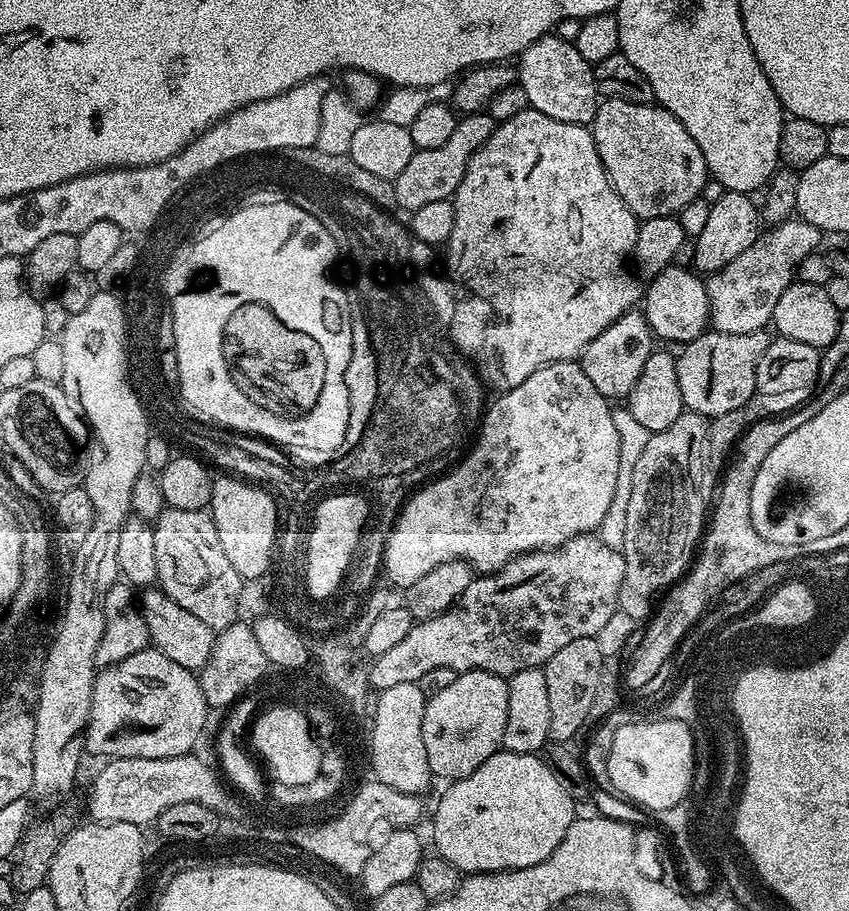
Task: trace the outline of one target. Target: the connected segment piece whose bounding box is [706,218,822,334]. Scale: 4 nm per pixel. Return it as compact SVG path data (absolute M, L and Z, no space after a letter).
M799 218L784 220L761 231L750 250L742 250L730 266L707 277L708 297L712 303L711 327L726 334L750 334L767 329L772 323L774 305L782 298L782 290L797 279L802 258L821 247L820 239L820 229Z

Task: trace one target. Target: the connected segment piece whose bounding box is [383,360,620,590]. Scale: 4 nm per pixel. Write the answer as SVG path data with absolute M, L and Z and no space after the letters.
M563 360L542 366L538 370L534 370L534 374L530 374L530 378L526 378L526 382L522 382L522 386L514 386L508 392L500 392L497 397L493 404L491 401L487 405L480 422L478 435L467 455L451 470L443 473L439 478L425 483L419 490L413 491L407 497L403 507L400 508L384 547L383 571L389 585L406 590L418 578L422 578L422 574L428 574L430 570L434 570L434 566L451 560L464 560L480 574L499 572L515 556L525 556L528 552L560 548L566 541L573 540L575 536L592 534L597 531L610 506L610 500L614 496L620 458L620 438L611 418L613 409L610 407L609 401L602 394L598 394L598 390L594 390L590 378L586 378L586 374L581 370L576 360Z

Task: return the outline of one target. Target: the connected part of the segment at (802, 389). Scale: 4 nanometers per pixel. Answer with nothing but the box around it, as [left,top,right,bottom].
[756,336,822,414]

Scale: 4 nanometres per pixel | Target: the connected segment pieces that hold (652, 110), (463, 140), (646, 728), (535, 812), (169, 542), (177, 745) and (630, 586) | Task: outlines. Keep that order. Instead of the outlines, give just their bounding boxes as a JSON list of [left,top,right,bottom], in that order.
[[590,99,710,221],[394,111,497,213],[608,718,698,813],[432,750,578,874],[154,507,242,634],[86,646,210,760],[619,411,716,622]]

